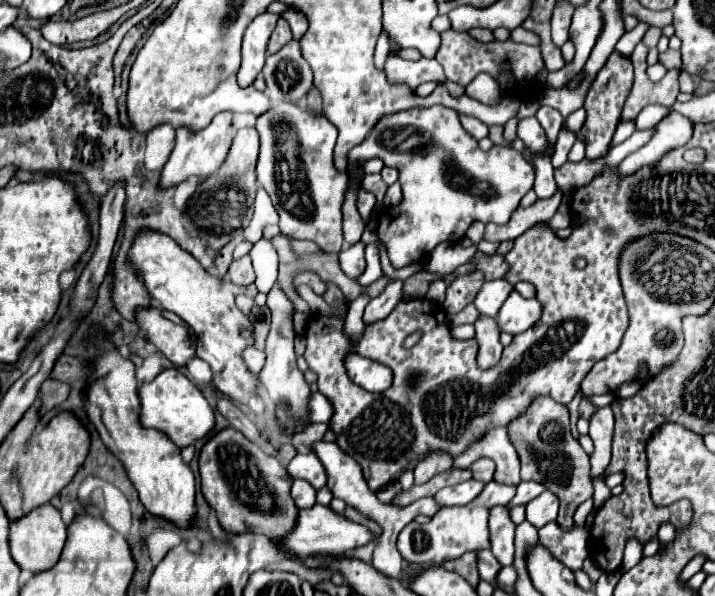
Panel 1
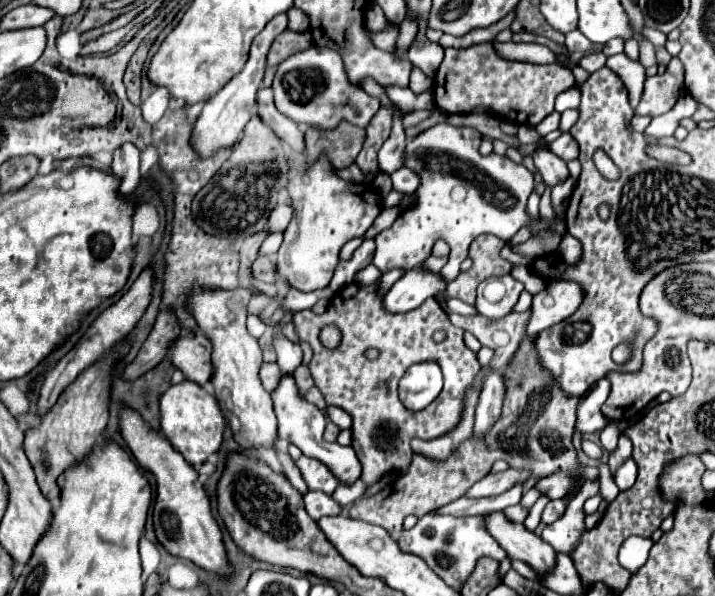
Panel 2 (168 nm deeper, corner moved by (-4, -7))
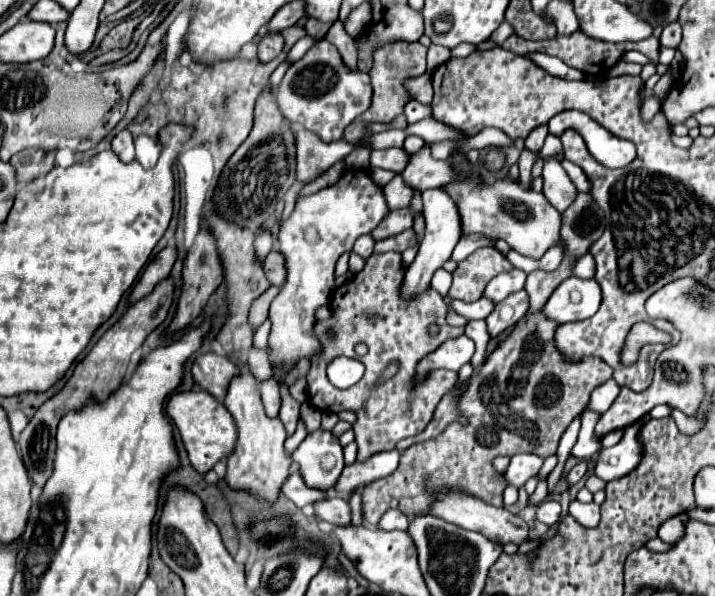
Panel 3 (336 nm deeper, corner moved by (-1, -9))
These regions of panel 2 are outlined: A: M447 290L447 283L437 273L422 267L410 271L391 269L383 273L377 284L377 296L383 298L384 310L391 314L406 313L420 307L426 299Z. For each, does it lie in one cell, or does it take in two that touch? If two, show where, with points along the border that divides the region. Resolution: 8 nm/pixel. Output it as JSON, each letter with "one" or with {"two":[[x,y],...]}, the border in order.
{"A":{"two":[[405,272],[385,292],[383,297]]}}

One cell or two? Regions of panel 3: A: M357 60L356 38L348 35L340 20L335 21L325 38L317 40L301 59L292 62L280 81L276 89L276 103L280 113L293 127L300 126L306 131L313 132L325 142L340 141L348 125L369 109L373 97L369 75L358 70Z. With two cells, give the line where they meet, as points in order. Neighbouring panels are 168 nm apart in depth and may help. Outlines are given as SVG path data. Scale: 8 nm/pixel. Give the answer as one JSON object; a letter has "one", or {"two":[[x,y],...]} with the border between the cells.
{"A":{"two":[[323,38],[326,38],[338,50],[340,57],[350,67],[357,70]]}}

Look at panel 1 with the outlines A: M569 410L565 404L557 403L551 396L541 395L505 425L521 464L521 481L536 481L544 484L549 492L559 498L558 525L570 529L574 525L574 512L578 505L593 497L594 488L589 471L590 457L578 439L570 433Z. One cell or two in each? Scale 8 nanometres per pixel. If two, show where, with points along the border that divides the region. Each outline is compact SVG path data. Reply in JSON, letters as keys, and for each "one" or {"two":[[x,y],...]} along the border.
{"A":"one"}

